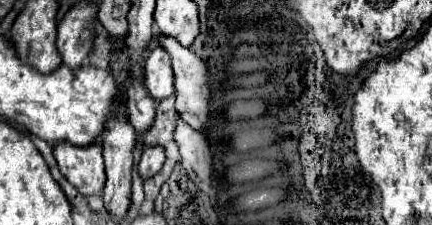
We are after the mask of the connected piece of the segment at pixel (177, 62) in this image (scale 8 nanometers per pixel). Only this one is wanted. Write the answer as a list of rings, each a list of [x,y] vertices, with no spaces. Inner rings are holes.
[[[156,33],[156,39],[158,39],[158,43],[172,57],[174,87],[176,87],[176,111],[194,129],[204,129],[206,127],[206,121],[208,121],[208,99],[210,99],[210,87],[208,87],[208,77],[206,77],[206,65],[204,65],[204,61],[198,55],[194,55],[188,47],[180,45],[174,37]]]

